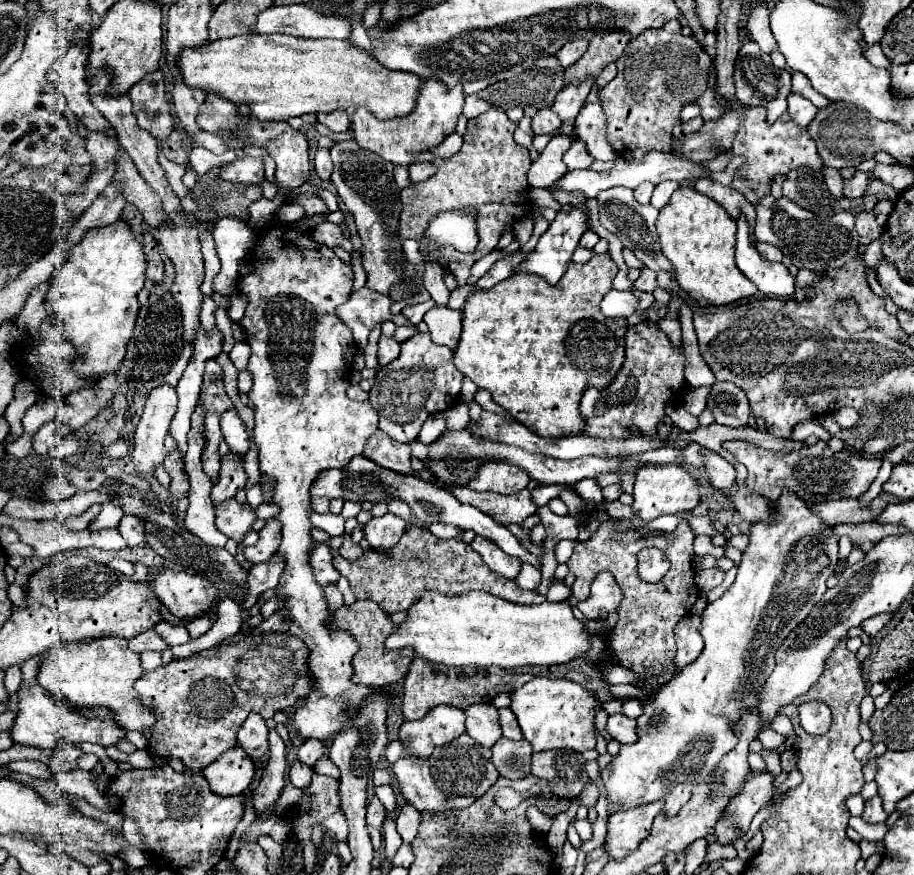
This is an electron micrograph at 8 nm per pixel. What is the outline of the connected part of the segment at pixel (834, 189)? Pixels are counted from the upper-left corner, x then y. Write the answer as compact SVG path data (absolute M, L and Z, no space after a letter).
M824 167L824 169L822 169L822 175L824 175L824 181L826 181L830 193L832 193L834 197L844 197L844 193L842 193L842 189L844 189L844 179L842 179L842 175L840 175L838 169L826 169L826 167Z

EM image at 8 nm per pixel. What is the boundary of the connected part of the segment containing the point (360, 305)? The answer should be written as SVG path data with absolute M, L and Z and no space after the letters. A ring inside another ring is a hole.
M364 285L352 291L350 301L338 305L335 312L340 321L352 329L358 347L366 347L372 329L390 319L390 305L388 295L376 293Z

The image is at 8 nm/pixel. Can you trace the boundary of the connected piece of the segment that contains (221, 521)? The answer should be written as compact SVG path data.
M234 499L214 503L214 511L216 511L216 527L236 543L242 543L244 535L252 529L252 523L256 519L250 507L240 505Z

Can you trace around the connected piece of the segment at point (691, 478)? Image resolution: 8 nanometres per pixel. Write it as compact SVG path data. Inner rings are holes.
M676 463L640 467L636 473L632 497L634 497L632 509L642 521L652 521L652 519L656 519L660 515L668 515L668 513L690 511L700 501L700 479L694 469L686 469Z

